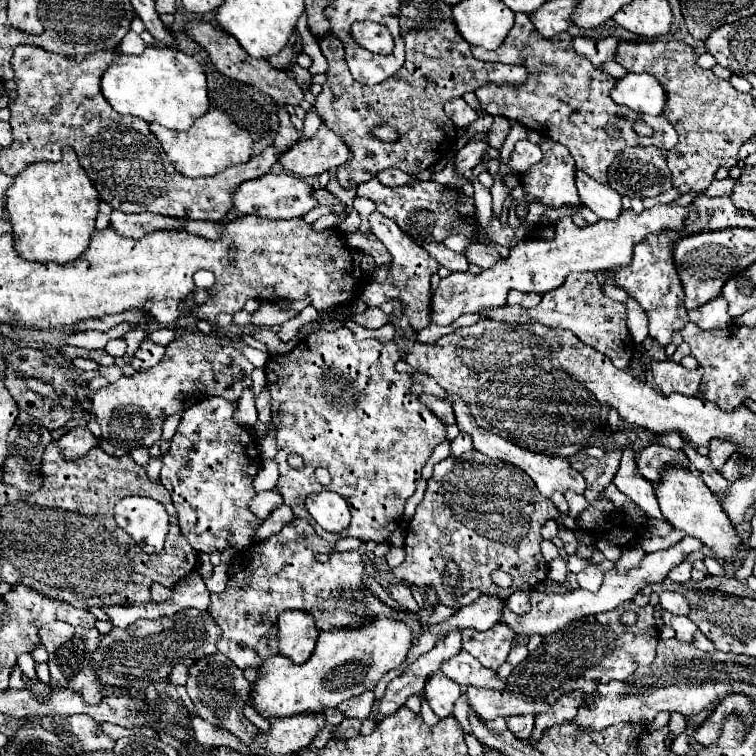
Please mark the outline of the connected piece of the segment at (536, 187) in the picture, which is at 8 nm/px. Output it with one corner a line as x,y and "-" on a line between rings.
542,137
538,147
542,149
542,161
536,163
534,167
530,167
524,175
520,175
520,183
524,187
526,193
532,193
538,197
540,203
548,205
548,207
562,207
562,205
578,205
578,191
576,191
576,183
574,183
574,159
568,153
568,149
562,143
556,143
554,139

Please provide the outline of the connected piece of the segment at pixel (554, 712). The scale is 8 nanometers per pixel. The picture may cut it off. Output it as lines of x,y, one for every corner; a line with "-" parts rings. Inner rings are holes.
574,691
572,695
562,695
546,713
536,715
536,727
532,737
526,741
528,745
534,745
536,741
540,741
542,733
546,729
550,729
552,725
560,725
566,721
572,721
576,717
578,707
584,705
584,693
582,691

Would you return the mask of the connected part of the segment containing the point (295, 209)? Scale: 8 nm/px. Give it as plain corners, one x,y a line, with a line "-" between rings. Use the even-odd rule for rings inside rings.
262,175
260,179
244,181
234,193
232,193
232,205
242,215
258,215
266,219
294,219
306,215
310,209
316,207
316,199
312,197
312,187
294,175

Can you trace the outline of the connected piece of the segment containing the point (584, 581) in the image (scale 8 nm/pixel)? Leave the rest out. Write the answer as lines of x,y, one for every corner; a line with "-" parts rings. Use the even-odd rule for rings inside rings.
588,567
584,569
580,575
578,575
578,583
580,583
580,589
586,589
586,591
598,591
600,583
602,583
602,577
604,573
596,567

